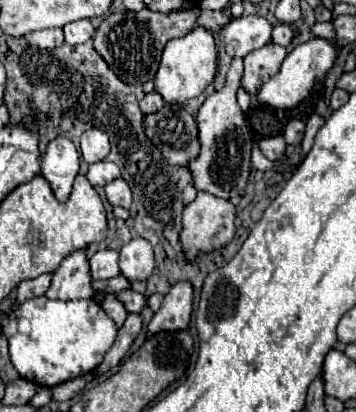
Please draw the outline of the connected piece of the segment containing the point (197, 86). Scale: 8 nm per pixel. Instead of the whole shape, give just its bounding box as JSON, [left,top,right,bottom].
[155,25,217,103]

